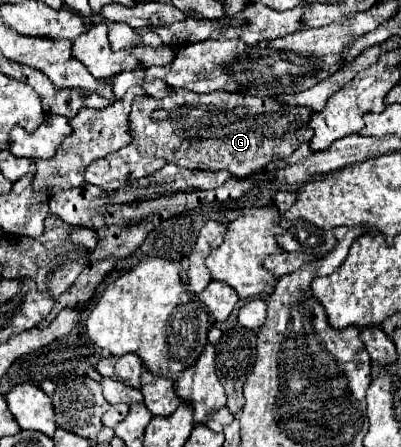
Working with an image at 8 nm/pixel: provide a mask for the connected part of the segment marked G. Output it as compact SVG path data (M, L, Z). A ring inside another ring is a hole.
M179 90L169 98L171 116L167 120L151 120L151 112L157 108L163 108L163 100L147 96L135 98L133 112L129 116L133 142L125 150L122 148L109 153L105 158L90 164L85 172L85 180L89 184L111 192L127 182L151 176L163 168L163 164L199 170L229 170L239 178L247 178L263 170L273 160L289 158L299 148L299 144L309 142L313 136L309 128L311 110L283 106L275 98L243 96L231 92L195 94L189 90Z

